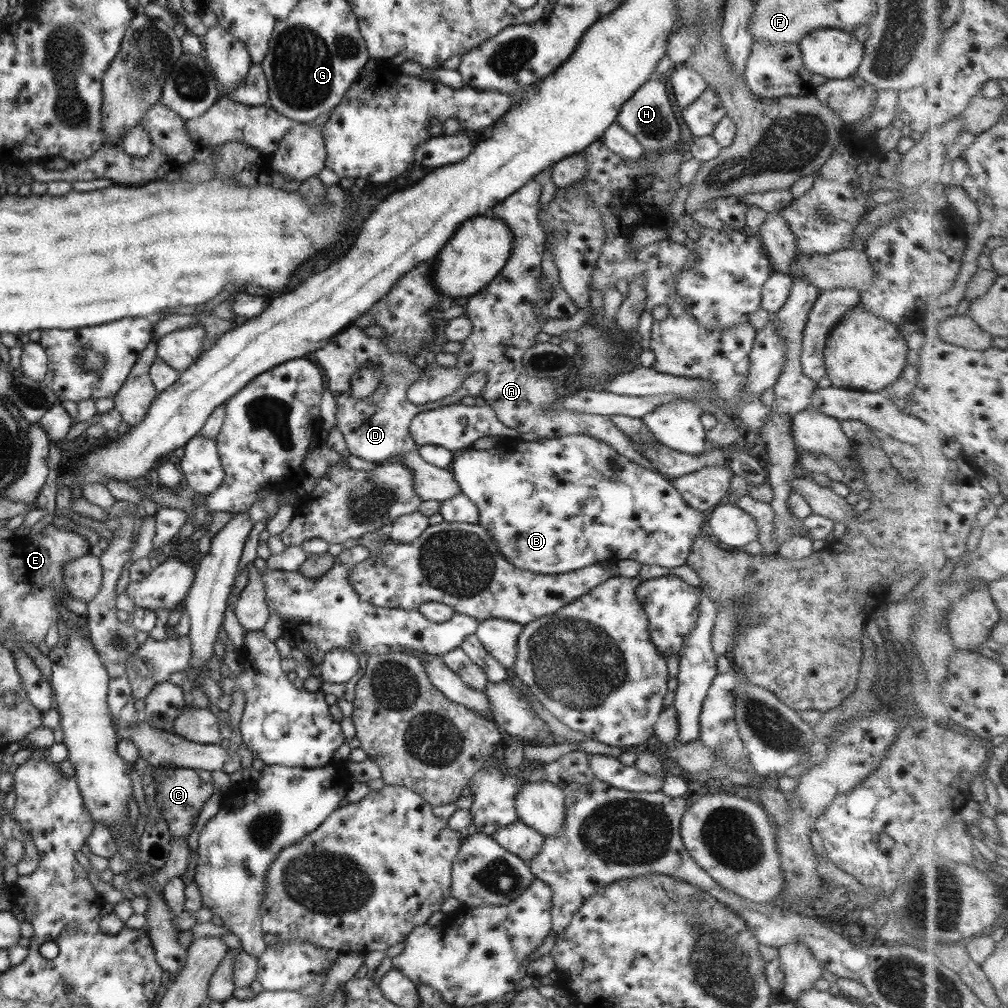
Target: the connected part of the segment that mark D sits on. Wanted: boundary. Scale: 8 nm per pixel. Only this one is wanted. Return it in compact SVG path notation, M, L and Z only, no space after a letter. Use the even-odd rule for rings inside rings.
M351 324L342 329L320 349L313 351L313 356L321 370L325 372L327 390L336 400L335 427L343 435L350 454L361 460L374 462L375 465L387 463L387 460L401 456L398 462L404 464L412 472L413 492L421 501L441 502L460 492L451 472L431 466L419 456L418 446L411 440L408 426L411 419L420 412L455 404L463 397L478 396L486 383L483 371L467 373L451 394L439 400L432 403L411 404L407 400L406 392L412 383L422 376L422 369L400 352L391 354L380 343L379 338L367 337L356 325ZM359 367L371 367L382 372L376 391L363 400L357 400L349 394L350 376Z

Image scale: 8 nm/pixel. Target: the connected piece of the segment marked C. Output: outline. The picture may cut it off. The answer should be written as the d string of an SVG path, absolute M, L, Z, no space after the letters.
M174 767L168 771L152 768L150 775L155 781L155 806L166 822L169 836L172 839L187 838L205 801L213 794L214 788L211 783L201 781L197 773L190 768Z

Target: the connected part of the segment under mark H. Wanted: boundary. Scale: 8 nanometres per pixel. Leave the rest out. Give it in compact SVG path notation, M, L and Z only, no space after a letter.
M650 78L621 106L614 119L627 134L630 134L642 147L645 153L663 152L671 144L679 140L679 128L669 105L666 81L659 78Z

